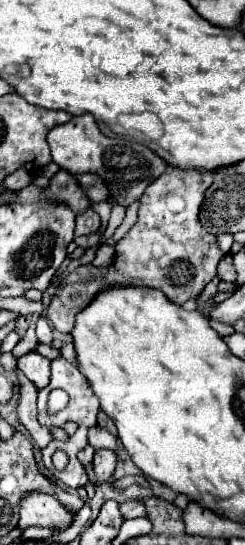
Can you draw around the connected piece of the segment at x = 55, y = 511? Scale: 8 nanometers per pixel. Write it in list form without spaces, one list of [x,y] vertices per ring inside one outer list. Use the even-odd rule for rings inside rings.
[[[28,491],[20,499],[20,521],[18,521],[20,529],[26,529],[30,525],[66,529],[68,521],[70,521],[68,511],[52,495],[40,491]]]

